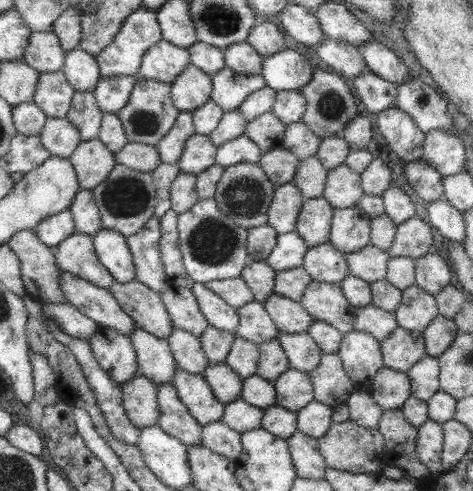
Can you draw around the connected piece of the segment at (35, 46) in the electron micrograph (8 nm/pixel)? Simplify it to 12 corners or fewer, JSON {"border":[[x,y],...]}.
{"border":[[52,31],[32,32],[23,60],[57,72],[67,52]]}

